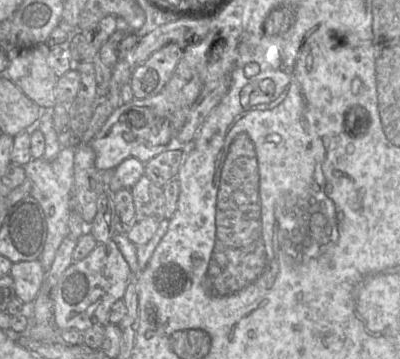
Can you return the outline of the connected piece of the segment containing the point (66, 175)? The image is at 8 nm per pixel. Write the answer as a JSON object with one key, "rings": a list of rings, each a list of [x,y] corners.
{"rings":[[[74,146],[62,147],[52,161],[47,161],[44,158],[31,159],[24,165],[24,170],[32,184],[30,196],[39,202],[46,218],[46,241],[38,260],[47,273],[60,244],[69,234],[70,198],[73,195],[74,185]]]}

